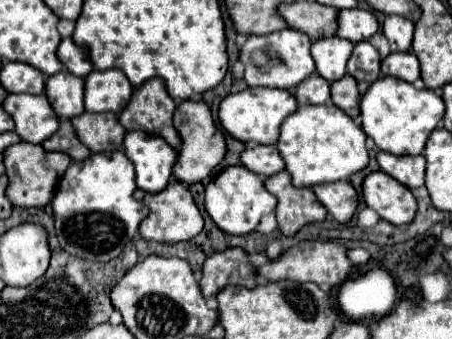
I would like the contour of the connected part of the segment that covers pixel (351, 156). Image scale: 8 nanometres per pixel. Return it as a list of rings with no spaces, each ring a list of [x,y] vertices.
[[[307,105],[307,107],[299,107],[293,115],[289,115],[289,119],[285,119],[285,123],[281,125],[281,137],[279,137],[277,145],[279,145],[281,157],[285,159],[287,171],[293,177],[293,185],[313,187],[319,183],[335,183],[335,181],[347,179],[353,173],[365,169],[369,163],[365,139],[367,137],[363,133],[363,129],[357,127],[355,121],[349,119],[347,113],[341,111],[339,107],[335,107],[335,111],[333,111],[329,105]]]

